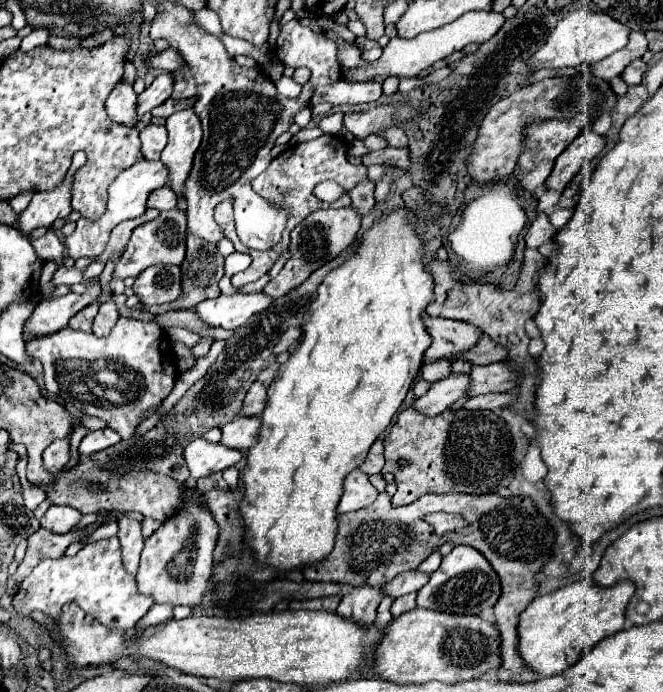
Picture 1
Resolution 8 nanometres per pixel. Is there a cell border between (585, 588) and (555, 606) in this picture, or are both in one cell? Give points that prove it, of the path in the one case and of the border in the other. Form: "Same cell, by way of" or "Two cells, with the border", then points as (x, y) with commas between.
Same cell, by way of (569, 593)

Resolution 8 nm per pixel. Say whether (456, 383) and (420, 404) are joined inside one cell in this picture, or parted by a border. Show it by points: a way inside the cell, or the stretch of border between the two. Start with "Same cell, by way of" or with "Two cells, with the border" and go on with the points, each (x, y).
Same cell, by way of (438, 394)

